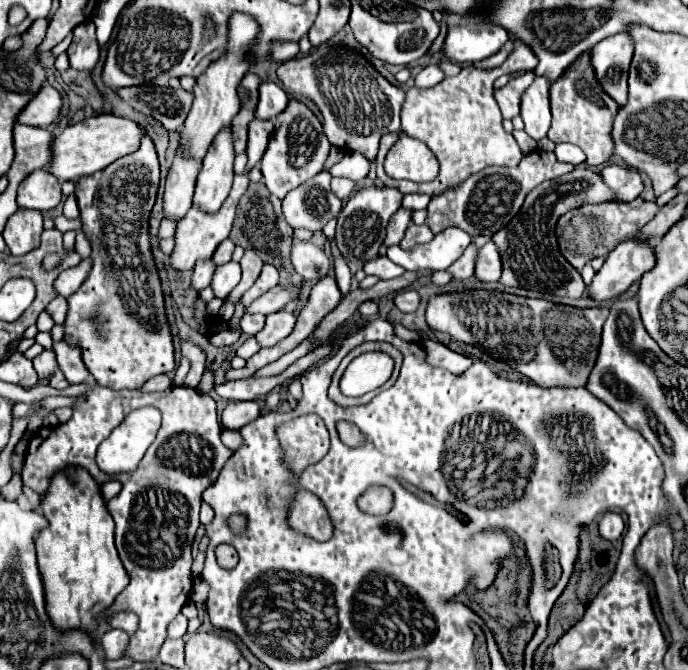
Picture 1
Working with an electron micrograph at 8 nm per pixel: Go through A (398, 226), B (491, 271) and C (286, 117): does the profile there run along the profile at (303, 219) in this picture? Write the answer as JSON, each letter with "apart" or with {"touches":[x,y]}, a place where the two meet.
{"A":"apart","B":"apart","C":{"touches":[303,183]}}

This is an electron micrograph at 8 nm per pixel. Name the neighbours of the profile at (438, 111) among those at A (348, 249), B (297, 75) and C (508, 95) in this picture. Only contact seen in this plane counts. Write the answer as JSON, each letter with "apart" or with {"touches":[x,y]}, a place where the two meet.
{"A":{"touches":[395,188]},"B":{"touches":[400,112]},"C":{"touches":[497,104]}}

